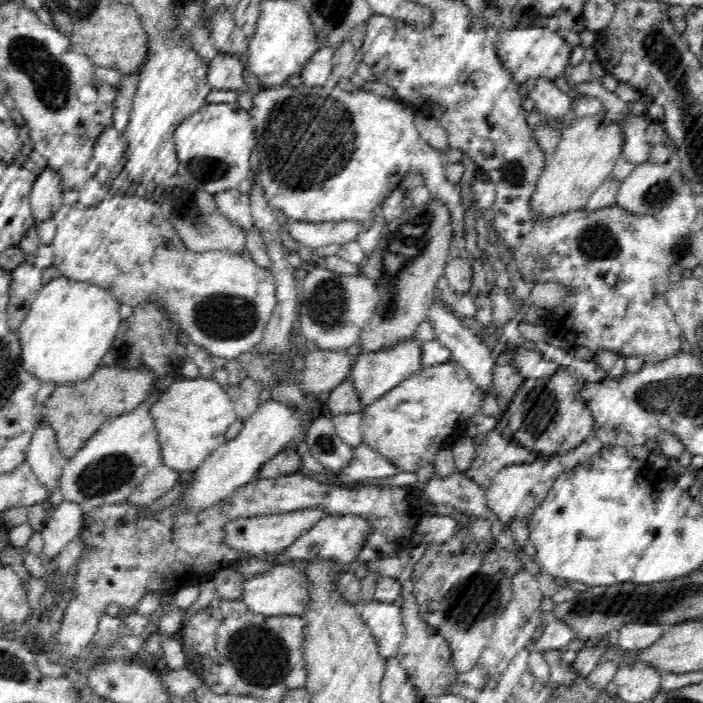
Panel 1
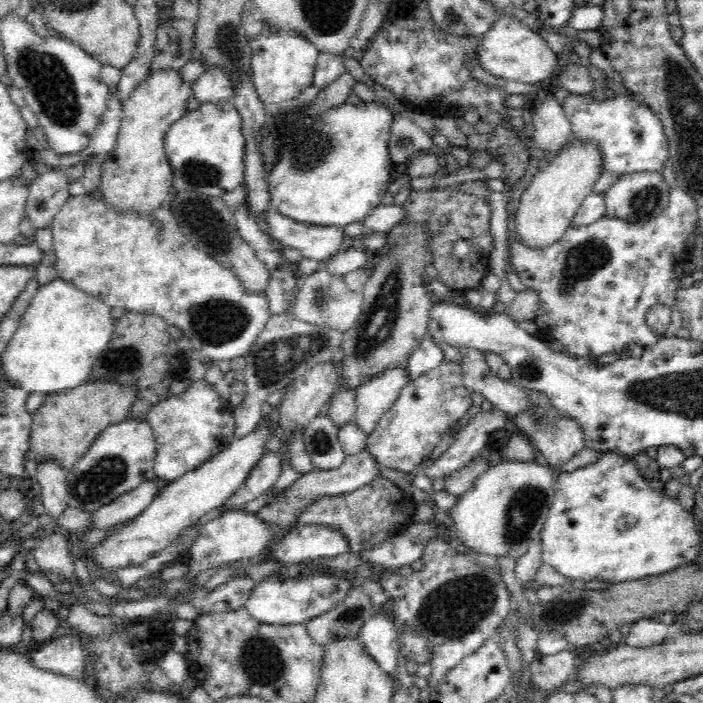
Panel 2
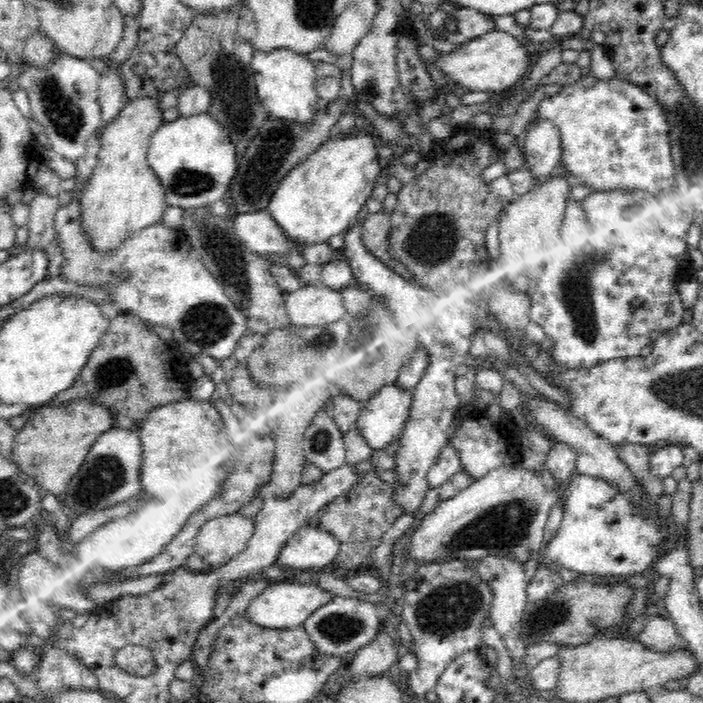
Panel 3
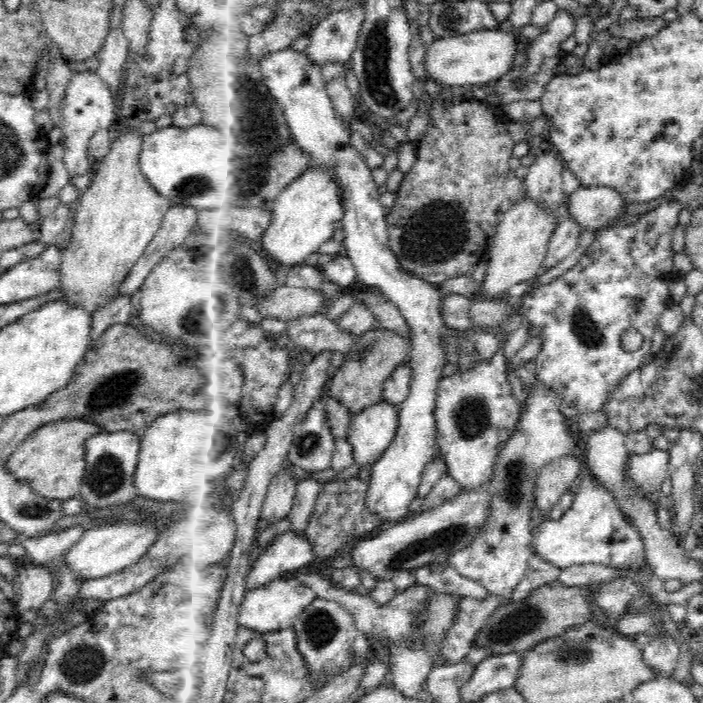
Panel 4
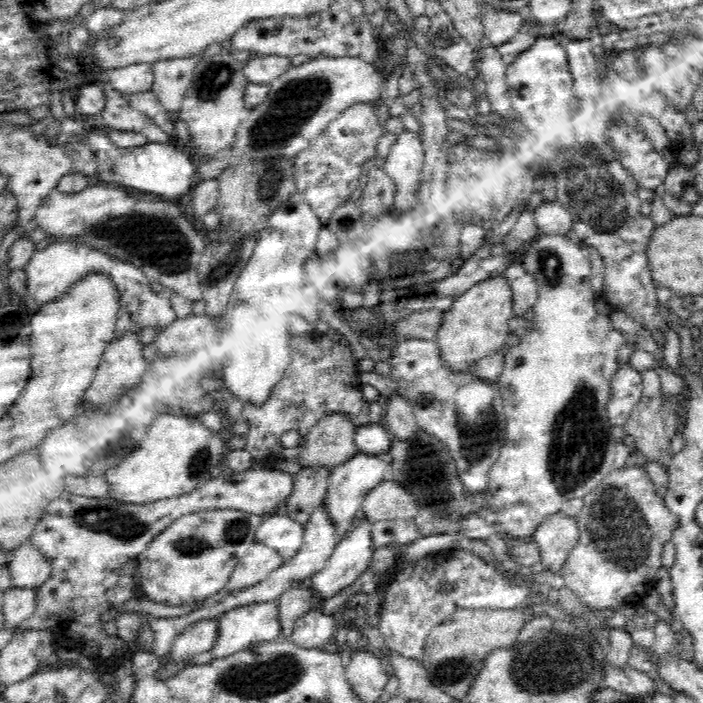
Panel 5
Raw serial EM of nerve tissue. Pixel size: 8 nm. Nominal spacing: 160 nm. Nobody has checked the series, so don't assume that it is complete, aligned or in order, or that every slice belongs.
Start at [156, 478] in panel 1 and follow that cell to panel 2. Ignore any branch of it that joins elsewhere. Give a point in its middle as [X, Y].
[130, 505]

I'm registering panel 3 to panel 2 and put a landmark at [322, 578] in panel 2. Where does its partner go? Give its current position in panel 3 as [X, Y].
[328, 575]

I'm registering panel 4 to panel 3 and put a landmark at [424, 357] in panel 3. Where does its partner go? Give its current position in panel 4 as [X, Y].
[420, 355]

